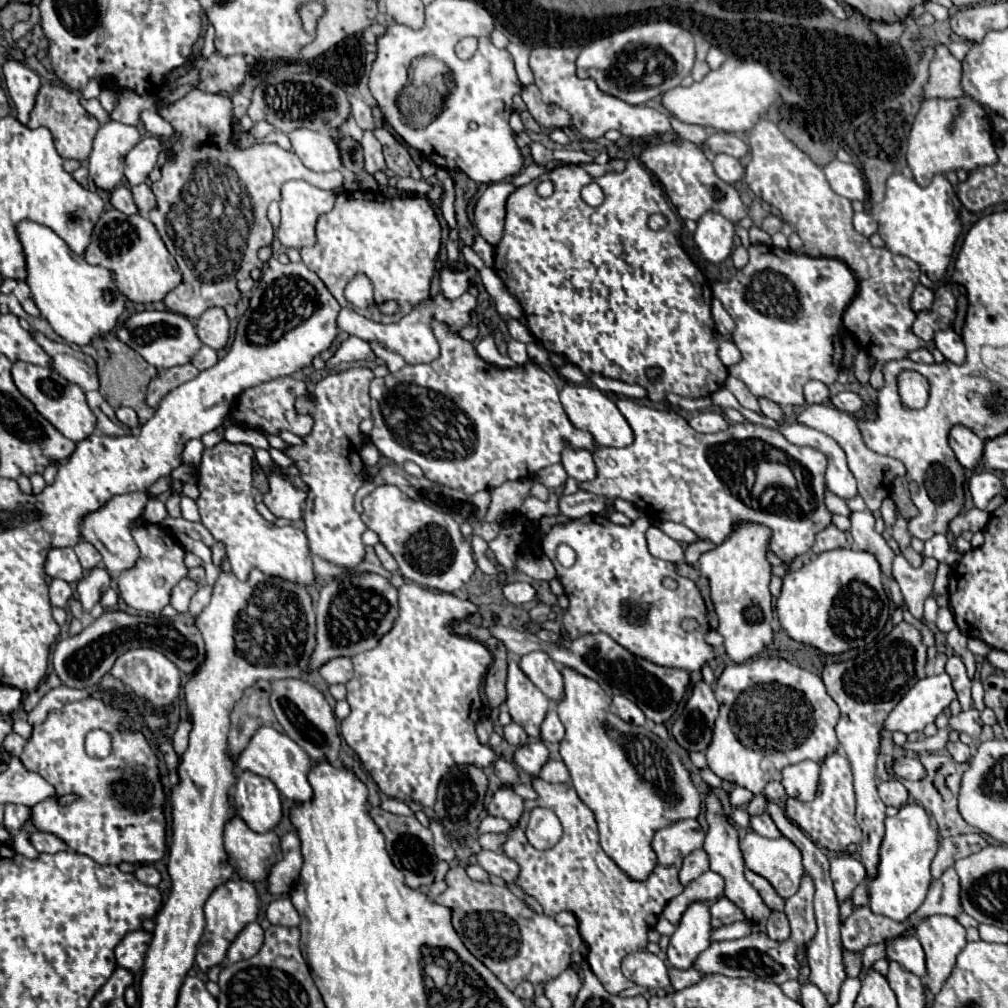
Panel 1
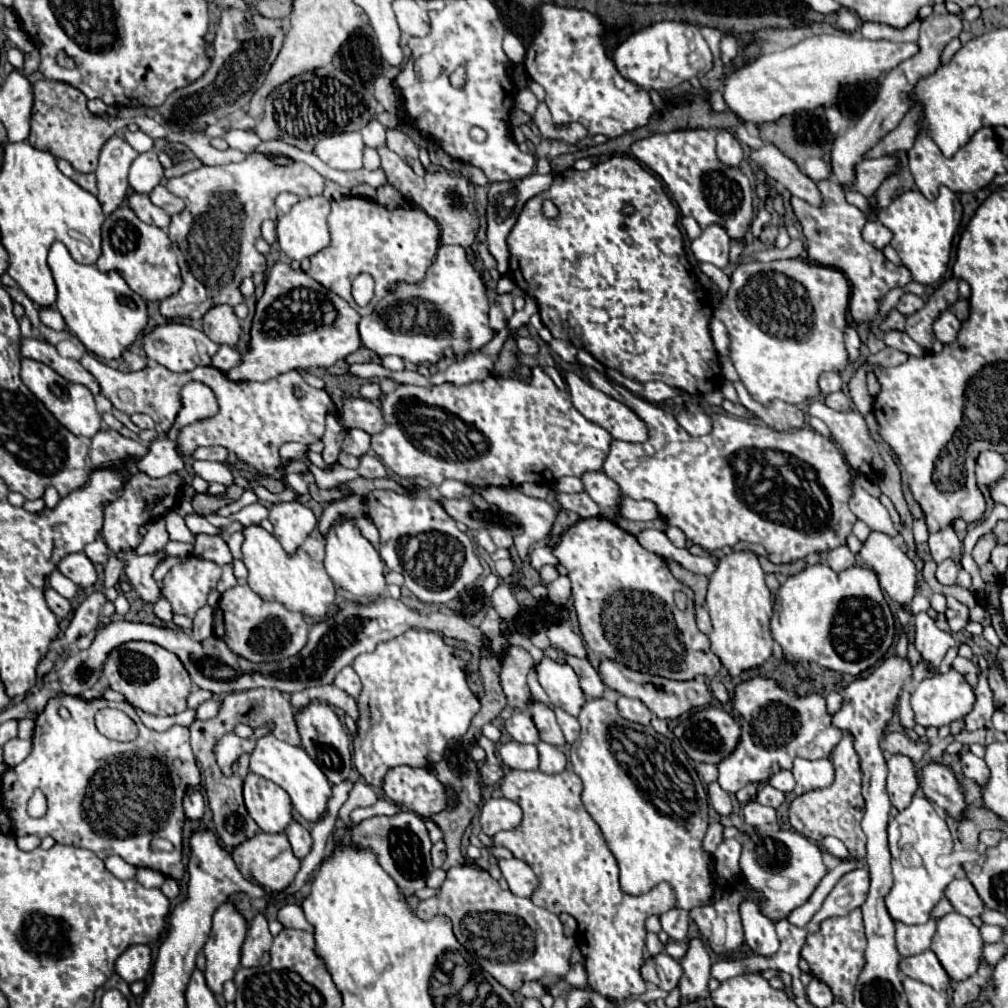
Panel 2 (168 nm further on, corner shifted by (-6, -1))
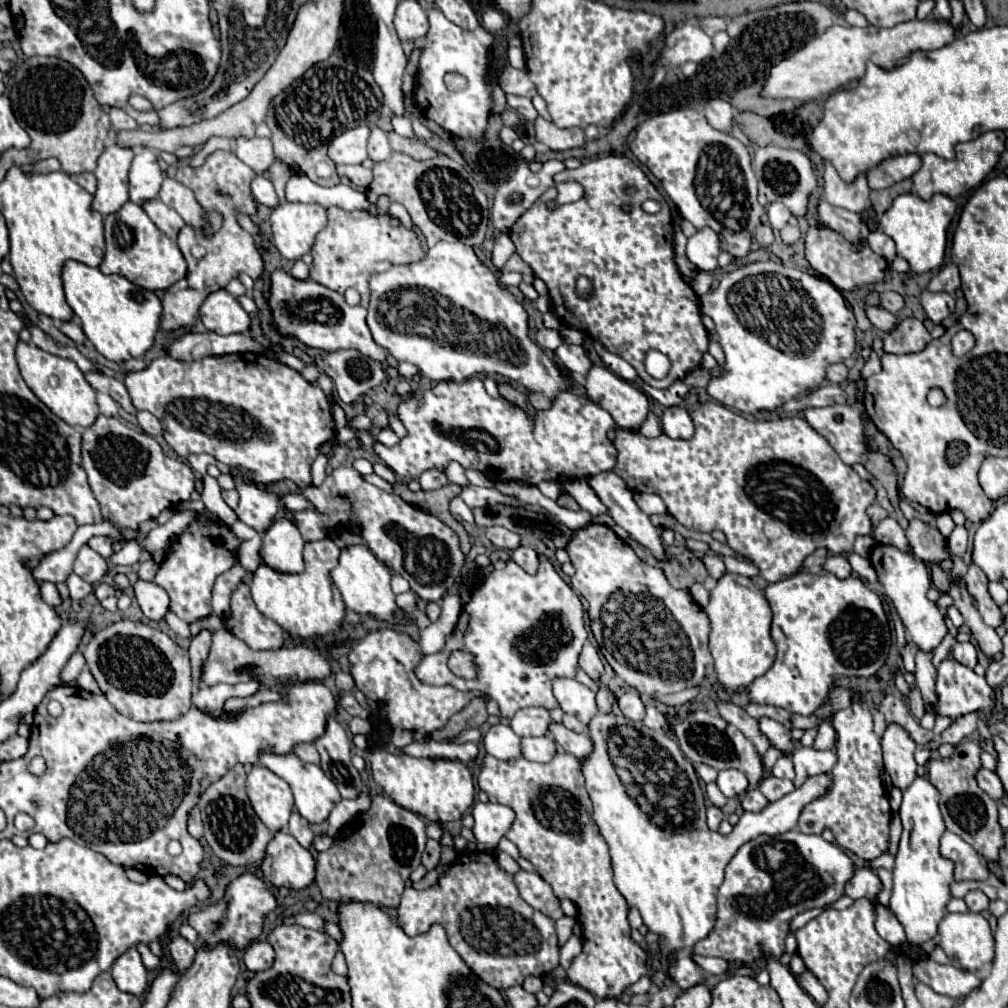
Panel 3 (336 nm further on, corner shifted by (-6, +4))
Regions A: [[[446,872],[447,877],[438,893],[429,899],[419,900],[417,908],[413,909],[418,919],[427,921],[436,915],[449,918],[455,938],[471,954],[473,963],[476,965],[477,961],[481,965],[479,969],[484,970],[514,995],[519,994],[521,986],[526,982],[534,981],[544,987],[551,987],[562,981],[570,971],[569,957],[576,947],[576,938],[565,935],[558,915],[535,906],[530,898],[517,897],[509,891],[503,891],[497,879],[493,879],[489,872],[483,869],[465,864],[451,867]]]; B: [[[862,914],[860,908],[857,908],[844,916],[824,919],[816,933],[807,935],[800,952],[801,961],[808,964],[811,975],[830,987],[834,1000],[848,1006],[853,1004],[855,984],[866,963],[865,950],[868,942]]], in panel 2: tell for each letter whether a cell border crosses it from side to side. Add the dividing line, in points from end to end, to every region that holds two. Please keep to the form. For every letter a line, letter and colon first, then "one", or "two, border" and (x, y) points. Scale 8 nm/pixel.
A: one
B: one

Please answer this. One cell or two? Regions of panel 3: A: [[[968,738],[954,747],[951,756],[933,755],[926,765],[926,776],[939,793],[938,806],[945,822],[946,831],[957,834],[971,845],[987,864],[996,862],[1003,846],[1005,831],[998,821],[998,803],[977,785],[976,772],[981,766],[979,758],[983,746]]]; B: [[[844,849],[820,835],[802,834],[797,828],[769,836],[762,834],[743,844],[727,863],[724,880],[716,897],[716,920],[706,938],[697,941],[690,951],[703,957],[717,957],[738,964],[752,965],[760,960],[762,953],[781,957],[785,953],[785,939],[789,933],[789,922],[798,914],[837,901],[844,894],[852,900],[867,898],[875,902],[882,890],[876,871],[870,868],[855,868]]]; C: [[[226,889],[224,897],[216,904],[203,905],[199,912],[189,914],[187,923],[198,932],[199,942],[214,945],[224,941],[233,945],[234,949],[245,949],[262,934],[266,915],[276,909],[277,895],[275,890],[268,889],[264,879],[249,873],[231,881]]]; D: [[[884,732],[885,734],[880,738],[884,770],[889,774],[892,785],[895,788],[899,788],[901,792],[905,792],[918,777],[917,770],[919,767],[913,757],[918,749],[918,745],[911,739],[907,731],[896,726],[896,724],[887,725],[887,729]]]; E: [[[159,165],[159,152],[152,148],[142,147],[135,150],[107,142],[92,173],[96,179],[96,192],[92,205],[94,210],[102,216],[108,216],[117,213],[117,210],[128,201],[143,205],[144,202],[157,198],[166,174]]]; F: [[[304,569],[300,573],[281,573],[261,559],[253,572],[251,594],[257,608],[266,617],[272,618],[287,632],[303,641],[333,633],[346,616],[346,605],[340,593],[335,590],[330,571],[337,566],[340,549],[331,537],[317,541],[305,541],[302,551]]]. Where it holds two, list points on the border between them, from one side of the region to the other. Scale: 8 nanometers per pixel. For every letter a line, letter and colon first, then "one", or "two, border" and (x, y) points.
A: one
B: two, border (856, 868), (843, 886), (844, 893)
C: one
D: one
E: two, border (135, 150), (127, 173), (127, 190), (130, 200)
F: one

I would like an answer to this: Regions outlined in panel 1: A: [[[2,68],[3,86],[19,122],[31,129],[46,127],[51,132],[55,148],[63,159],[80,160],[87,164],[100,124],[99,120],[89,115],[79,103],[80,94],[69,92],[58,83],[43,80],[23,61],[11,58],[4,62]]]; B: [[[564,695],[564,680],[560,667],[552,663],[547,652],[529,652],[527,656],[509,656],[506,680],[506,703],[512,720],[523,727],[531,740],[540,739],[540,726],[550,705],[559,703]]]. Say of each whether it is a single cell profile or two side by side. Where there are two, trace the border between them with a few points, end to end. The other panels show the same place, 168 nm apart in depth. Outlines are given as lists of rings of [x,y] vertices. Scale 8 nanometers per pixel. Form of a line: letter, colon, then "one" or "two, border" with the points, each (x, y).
A: two, border (43, 80), (36, 93), (34, 105), (29, 113), (26, 125)
B: two, border (518, 658), (517, 662), (520, 669), (551, 703)

